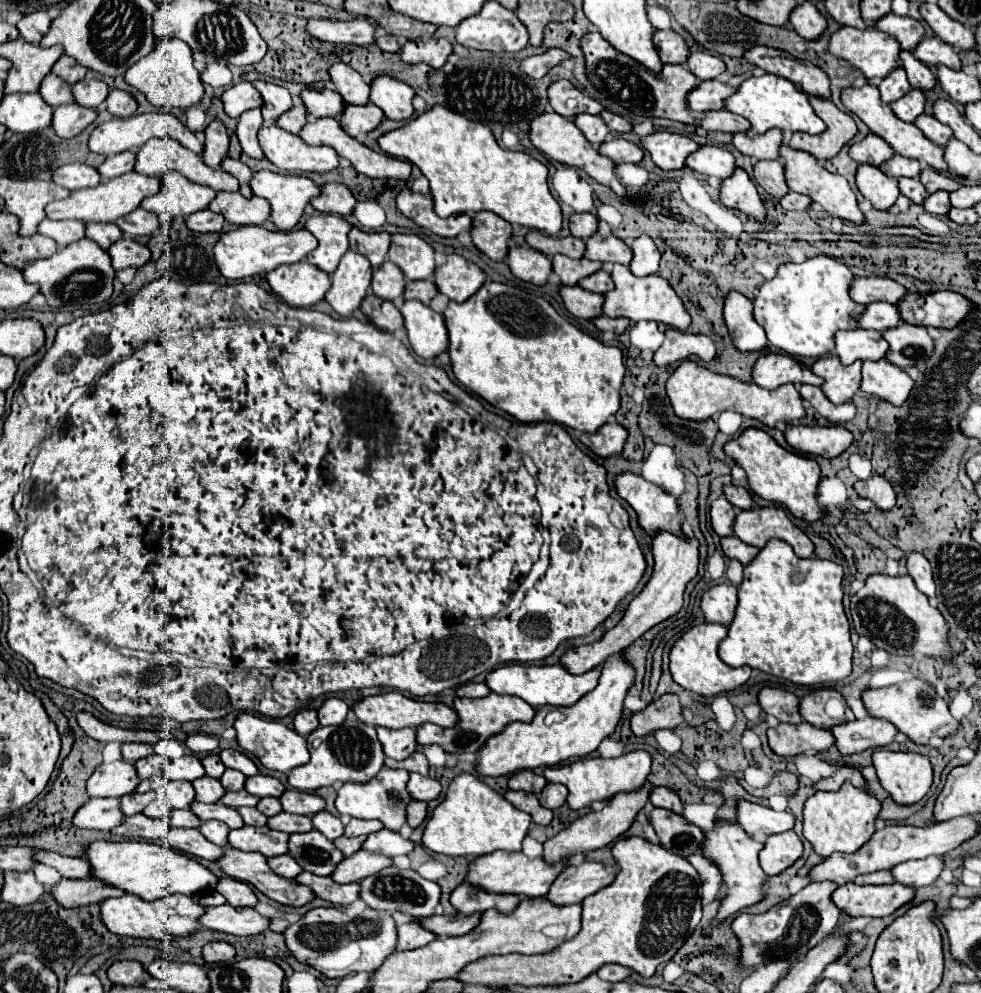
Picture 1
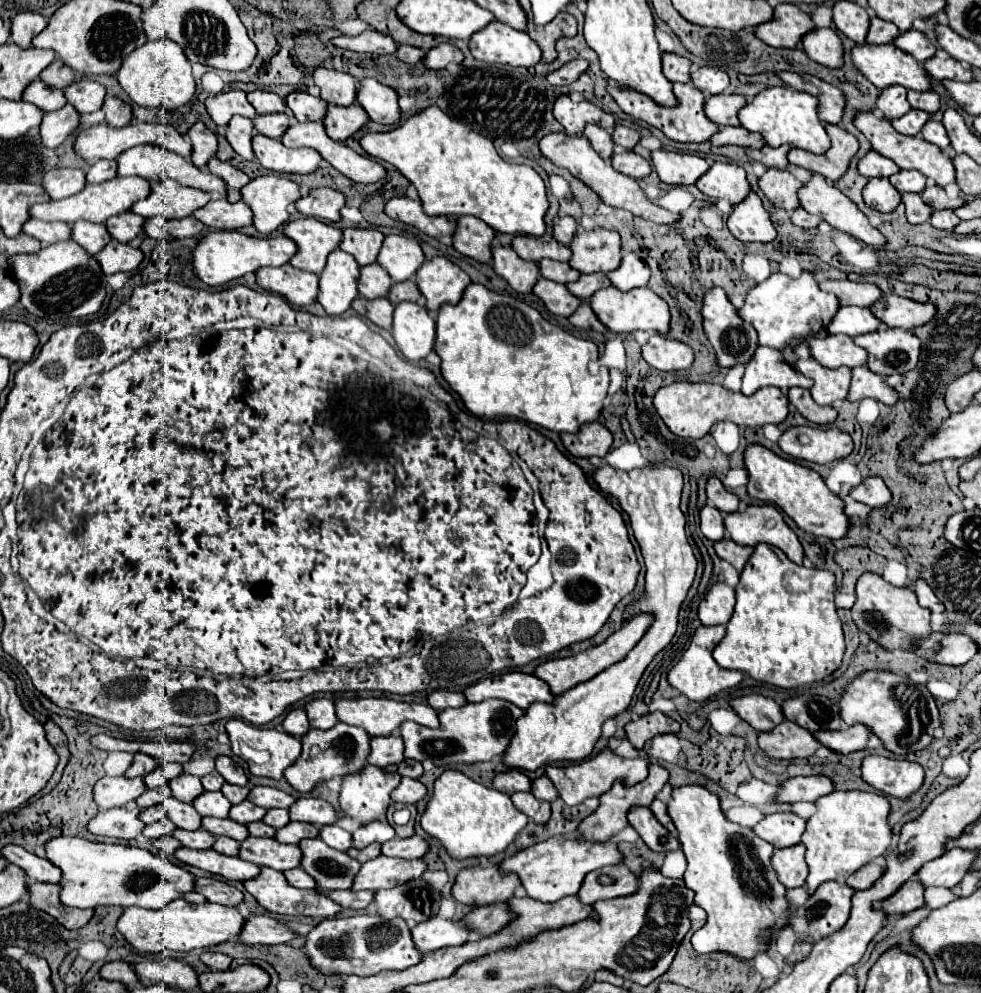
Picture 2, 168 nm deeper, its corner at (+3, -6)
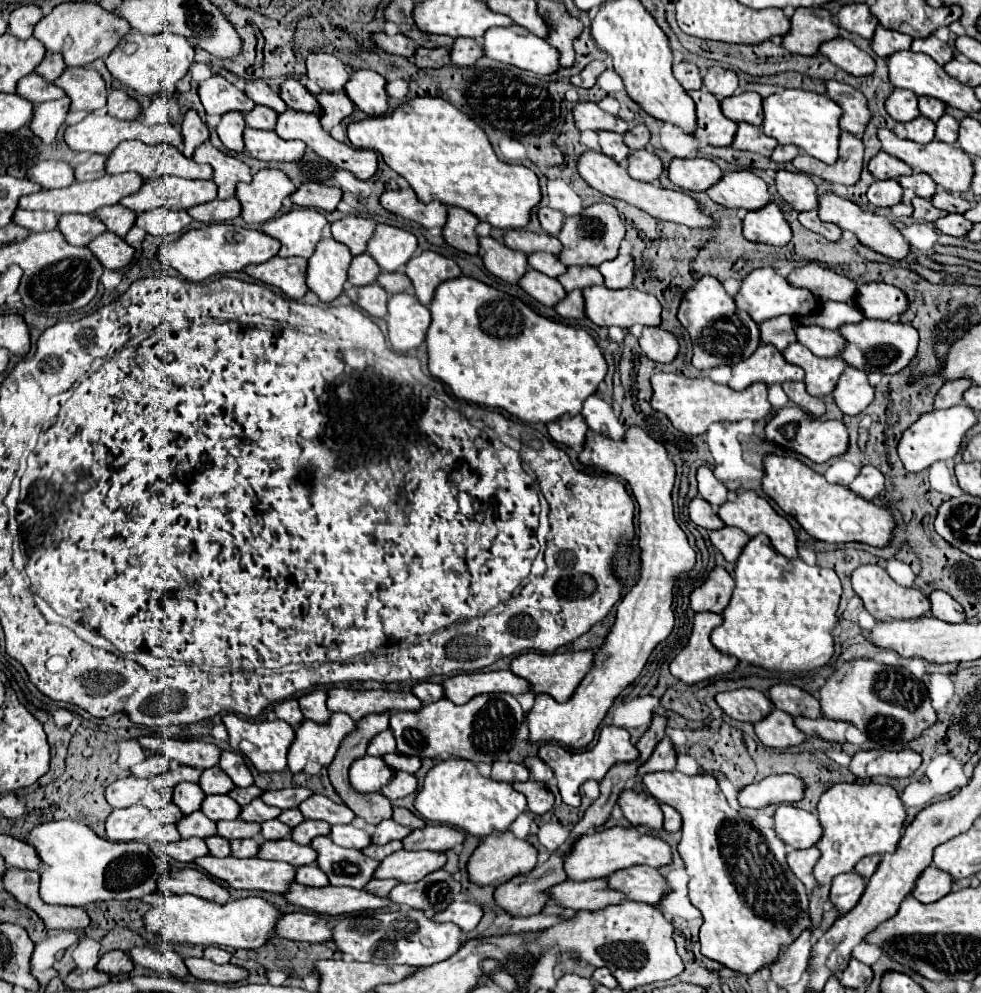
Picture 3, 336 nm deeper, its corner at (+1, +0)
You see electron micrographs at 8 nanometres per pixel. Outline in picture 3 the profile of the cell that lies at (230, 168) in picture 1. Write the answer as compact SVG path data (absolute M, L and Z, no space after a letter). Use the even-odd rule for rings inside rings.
M204 143L194 153L196 163L208 163L214 169L214 183L218 185L218 199L230 199L236 195L238 183L250 183L252 173L248 165L238 161L232 155L218 151L212 143Z

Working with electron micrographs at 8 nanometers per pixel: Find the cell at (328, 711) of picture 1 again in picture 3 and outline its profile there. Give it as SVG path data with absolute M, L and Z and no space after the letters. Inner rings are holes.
M316 689L316 691L302 695L298 699L298 703L302 707L304 717L310 721L316 721L316 723L326 723L332 715L332 711L326 707L326 699L328 699L328 695L322 689Z

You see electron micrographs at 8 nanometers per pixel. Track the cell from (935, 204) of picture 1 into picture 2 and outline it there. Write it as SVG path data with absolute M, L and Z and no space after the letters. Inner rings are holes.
M944 209L944 211L934 211L930 217L930 225L936 227L938 231L952 231L956 225L960 223L960 219L954 215L954 211Z

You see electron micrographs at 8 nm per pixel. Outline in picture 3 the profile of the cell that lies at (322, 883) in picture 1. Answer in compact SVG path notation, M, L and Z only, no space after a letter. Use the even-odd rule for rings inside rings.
M372 879L372 881L364 887L364 891L366 891L366 893L372 893L372 895L376 895L376 897L386 897L394 885L398 885L398 881L394 881L394 879L382 879L382 881L380 881L380 879Z

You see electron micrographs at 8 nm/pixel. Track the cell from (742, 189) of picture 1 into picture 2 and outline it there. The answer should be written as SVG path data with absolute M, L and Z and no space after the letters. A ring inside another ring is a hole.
M750 193L746 201L734 207L734 213L728 217L728 229L736 239L744 243L770 243L776 239L776 229L770 221L770 215L756 193Z

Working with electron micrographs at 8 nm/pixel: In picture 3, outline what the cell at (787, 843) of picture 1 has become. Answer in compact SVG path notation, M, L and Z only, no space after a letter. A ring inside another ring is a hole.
M808 847L808 849L792 849L788 853L788 865L792 873L804 883L806 891L810 893L814 889L814 877L812 877L812 867L818 861L818 849Z

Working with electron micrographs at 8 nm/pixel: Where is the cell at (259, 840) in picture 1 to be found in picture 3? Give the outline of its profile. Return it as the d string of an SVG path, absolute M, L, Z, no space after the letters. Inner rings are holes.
M286 837L276 841L262 841L258 857L272 861L286 861L294 867L302 867L316 861L316 851L310 845L298 845L290 837Z

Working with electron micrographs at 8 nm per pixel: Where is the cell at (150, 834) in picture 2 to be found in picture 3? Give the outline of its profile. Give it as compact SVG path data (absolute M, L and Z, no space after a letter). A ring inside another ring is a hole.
M162 825L158 831L154 831L152 837L160 843L172 843L172 841L180 839L180 833L178 833L176 825Z

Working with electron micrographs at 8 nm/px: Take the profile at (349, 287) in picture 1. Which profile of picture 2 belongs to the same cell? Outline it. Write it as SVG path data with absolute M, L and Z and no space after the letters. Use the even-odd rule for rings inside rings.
M334 249L328 255L318 291L318 303L328 315L342 315L350 307L350 301L358 295L358 275L360 265L350 253Z

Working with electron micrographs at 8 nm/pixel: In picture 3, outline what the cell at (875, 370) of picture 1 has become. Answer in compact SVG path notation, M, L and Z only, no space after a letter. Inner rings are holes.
M846 367L834 389L834 399L846 415L862 413L874 401L874 387L868 383L866 371Z

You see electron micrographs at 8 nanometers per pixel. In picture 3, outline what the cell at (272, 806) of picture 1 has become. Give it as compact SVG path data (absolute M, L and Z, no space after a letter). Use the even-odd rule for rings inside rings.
M284 809L284 811L280 813L280 817L278 817L278 821L286 823L288 827L296 827L302 819L304 819L304 817L302 817L300 809Z

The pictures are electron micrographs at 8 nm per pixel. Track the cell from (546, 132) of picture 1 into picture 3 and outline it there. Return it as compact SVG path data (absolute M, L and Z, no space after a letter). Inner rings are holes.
M586 149L586 151L578 157L576 169L578 169L580 177L582 177L590 187L598 189L600 193L604 193L604 195L608 195L608 197L622 199L622 201L626 201L626 203L630 203L630 205L634 205L634 207L638 207L638 209L642 209L642 211L646 211L646 213L650 213L650 215L656 217L656 219L672 221L672 223L684 223L684 225L694 227L694 229L696 229L696 227L714 227L714 221L712 221L708 215L704 215L704 213L700 211L700 205L698 205L692 197L688 197L688 195L684 195L684 193L680 193L680 191L664 189L664 187L658 185L658 183L644 183L644 181L632 179L632 177L628 175L628 171L626 171L624 165L616 163L614 159L610 159L608 155L600 153L600 151Z

